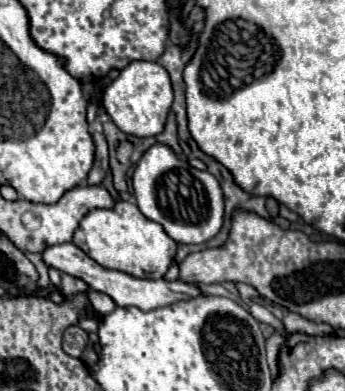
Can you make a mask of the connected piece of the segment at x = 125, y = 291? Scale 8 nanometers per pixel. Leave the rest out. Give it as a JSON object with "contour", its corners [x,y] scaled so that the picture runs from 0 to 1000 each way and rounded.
{"contour":[[[186,619],[186,624],[168,624],[168,629],[145,629],[128,639],[128,670],[139,680],[157,680],[238,721],[255,726],[261,742],[272,747],[290,747],[290,752],[307,752],[319,757],[336,783],[394,783],[394,788],[412,788],[412,798],[429,798],[429,793],[446,793],[446,788],[470,788],[481,777],[499,777],[499,772],[516,772],[516,767],[545,767],[557,757],[574,757],[580,742],[562,731],[562,726],[539,726],[528,716],[510,716],[510,721],[487,721],[475,711],[464,716],[429,716],[429,711],[388,711],[365,696],[348,696],[348,691],[313,691],[313,685],[296,685],[290,675],[278,675],[261,655],[249,655],[226,629],[214,629],[209,619]]]}

